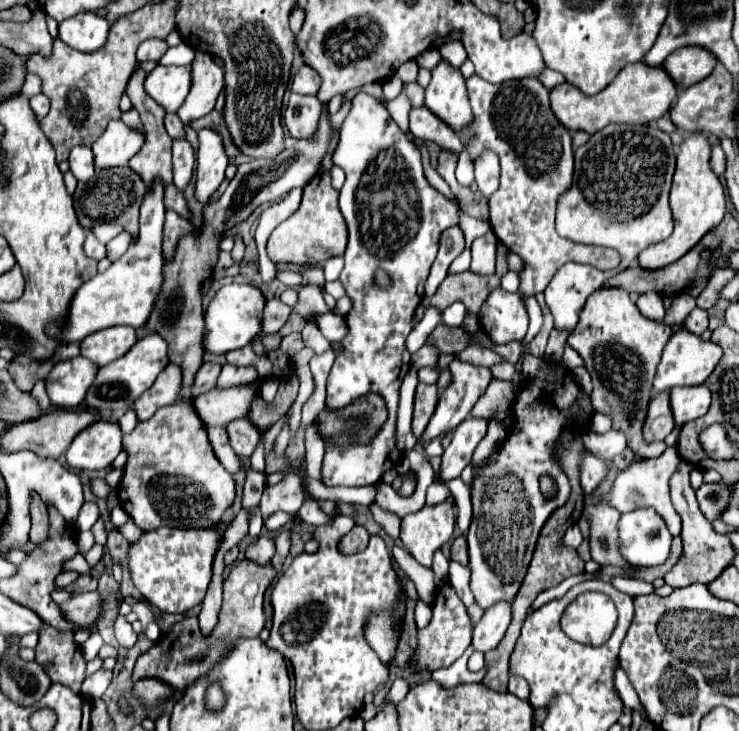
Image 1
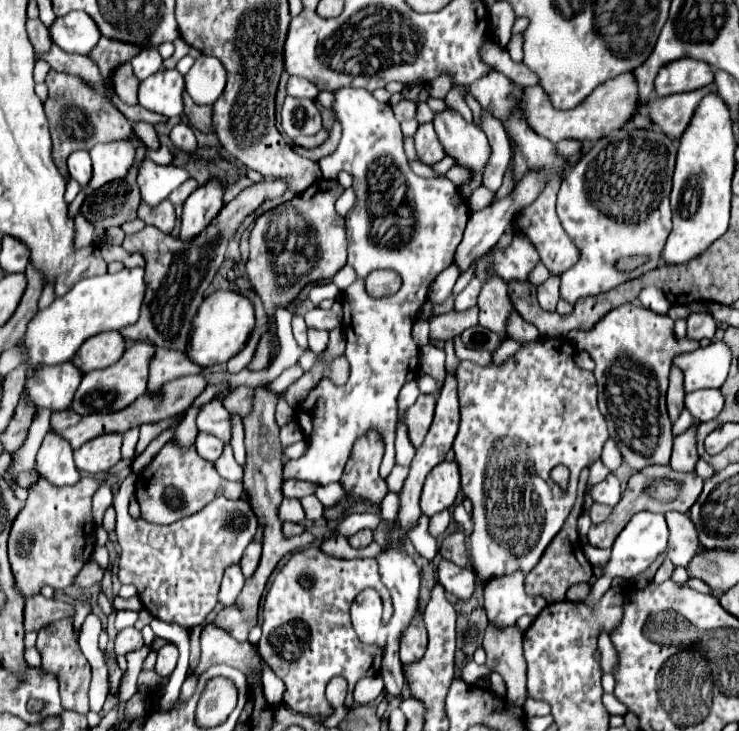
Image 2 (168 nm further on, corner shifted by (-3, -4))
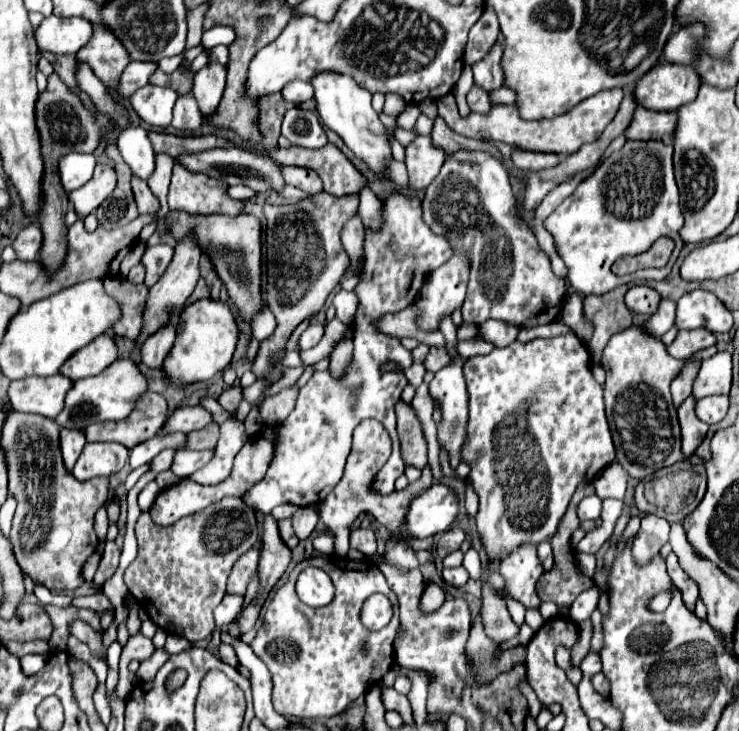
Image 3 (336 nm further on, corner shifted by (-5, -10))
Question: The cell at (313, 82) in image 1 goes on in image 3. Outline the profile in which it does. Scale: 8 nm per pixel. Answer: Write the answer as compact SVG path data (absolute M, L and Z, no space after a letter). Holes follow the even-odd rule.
M292 81L292 83L288 83L288 87L284 87L284 91L280 91L280 93L292 105L300 105L300 103L304 103L304 101L314 97L312 85L304 83L304 81Z

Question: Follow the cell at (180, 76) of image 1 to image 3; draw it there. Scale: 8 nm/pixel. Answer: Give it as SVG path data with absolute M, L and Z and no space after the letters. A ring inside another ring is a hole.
M144 85L140 91L132 93L128 97L132 109L150 125L154 127L166 127L172 121L172 109L178 99L178 93L170 87L156 87L156 85Z

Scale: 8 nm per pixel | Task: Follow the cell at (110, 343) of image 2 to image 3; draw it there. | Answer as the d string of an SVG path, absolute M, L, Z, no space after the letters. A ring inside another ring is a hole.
M100 335L92 343L76 351L76 355L72 355L68 363L64 363L60 373L74 381L92 377L92 375L102 373L108 365L112 365L116 357L118 357L118 347L114 339L110 335Z

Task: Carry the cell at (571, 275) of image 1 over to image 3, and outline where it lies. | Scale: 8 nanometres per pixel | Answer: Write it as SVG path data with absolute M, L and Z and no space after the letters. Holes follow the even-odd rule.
M626 141L620 151L614 151L590 177L580 181L576 191L544 221L544 227L552 233L560 257L568 267L570 287L586 297L604 295L644 277L664 279L670 275L684 245L678 235L682 223L684 217L672 169L672 147L662 141ZM660 237L670 237L676 243L666 267L643 269L626 277L616 277L610 271L616 259L644 253Z

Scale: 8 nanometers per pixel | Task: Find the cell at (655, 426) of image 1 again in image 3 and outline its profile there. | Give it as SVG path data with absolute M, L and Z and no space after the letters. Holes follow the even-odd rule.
M688 361L680 371L680 375L672 381L672 401L676 407L680 407L680 403L692 393L692 383L696 379L698 367L700 367L700 361Z

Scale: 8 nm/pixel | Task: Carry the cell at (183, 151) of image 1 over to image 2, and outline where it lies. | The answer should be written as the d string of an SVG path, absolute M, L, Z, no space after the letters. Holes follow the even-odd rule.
M178 123L172 127L170 131L170 139L174 143L176 149L184 151L184 153L194 153L196 151L196 137L194 137L194 129L188 123Z

